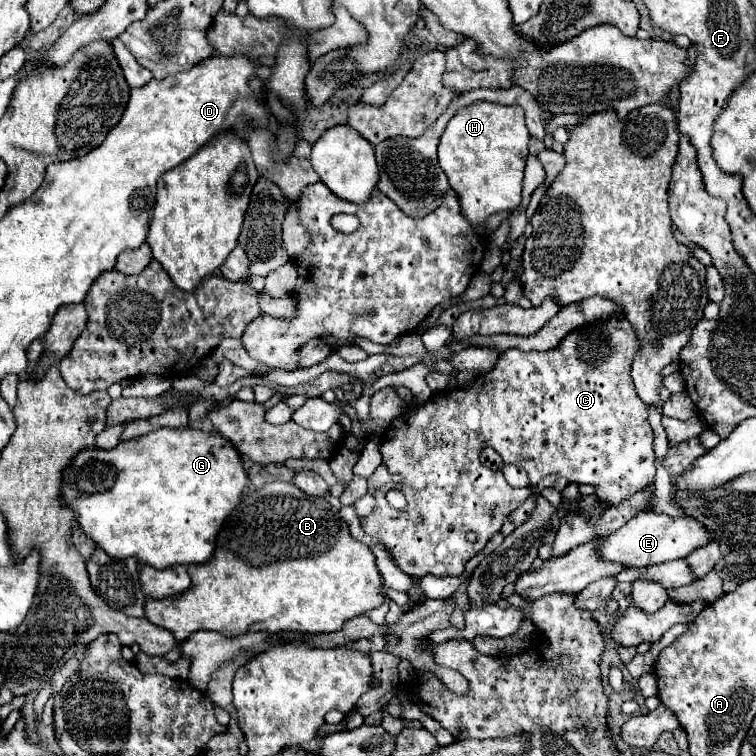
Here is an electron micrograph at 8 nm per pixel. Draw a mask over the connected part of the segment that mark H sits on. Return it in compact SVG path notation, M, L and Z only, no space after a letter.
M476 102L460 108L446 124L438 144L440 168L460 196L462 214L476 224L478 234L486 232L488 216L502 210L514 210L520 204L528 140L524 110L518 105Z

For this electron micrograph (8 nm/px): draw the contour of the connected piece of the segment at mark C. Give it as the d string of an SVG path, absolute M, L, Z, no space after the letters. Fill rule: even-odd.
M612 318L574 330L554 350L522 352L512 348L500 354L496 366L484 376L478 376L468 390L454 388L450 392L436 392L422 406L408 408L392 420L380 444L386 470L404 476L400 492L406 496L406 508L392 508L384 498L382 486L374 492L374 512L360 518L362 530L382 542L392 554L394 564L414 578L424 574L460 576L466 562L500 532L510 512L530 496L530 488L512 488L504 480L502 470L486 468L480 462L480 452L486 446L494 448L504 464L522 466L532 484L548 474L560 474L570 482L596 486L596 496L614 506L646 488L654 482L656 456L652 450L654 432L648 422L648 406L636 396L630 376L630 364L638 348L640 342L632 324L626 318ZM468 532L478 536L474 544L466 540Z

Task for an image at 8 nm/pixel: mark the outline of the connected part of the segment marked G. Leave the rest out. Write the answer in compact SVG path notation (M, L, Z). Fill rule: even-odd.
M162 428L156 432L150 432L148 436L140 436L136 440L126 440L116 444L116 448L110 450L100 450L100 448L86 448L80 450L72 462L64 468L62 472L62 502L74 510L78 526L84 530L84 534L88 534L88 538L92 542L96 542L108 556L112 558L136 558L140 564L148 564L152 568L170 568L174 564L204 564L206 560L210 560L214 546L216 546L216 534L222 528L224 520L230 516L230 512L240 504L240 496L244 486L248 484L242 460L238 450L224 438L220 436L220 432L204 432L204 430L192 430L192 428L182 428L182 430L170 430L170 428Z

